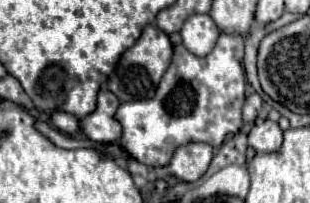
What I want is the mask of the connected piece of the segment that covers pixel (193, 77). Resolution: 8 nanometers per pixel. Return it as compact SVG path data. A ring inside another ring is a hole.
M221 33L215 49L207 57L197 57L189 53L183 45L173 47L173 59L161 77L161 83L153 99L145 101L125 101L115 111L115 119L121 123L123 133L117 141L133 159L143 165L163 167L171 159L177 147L191 141L209 143L219 147L229 133L237 133L243 127L241 109L245 101L245 71L243 71L243 37L239 33Z

